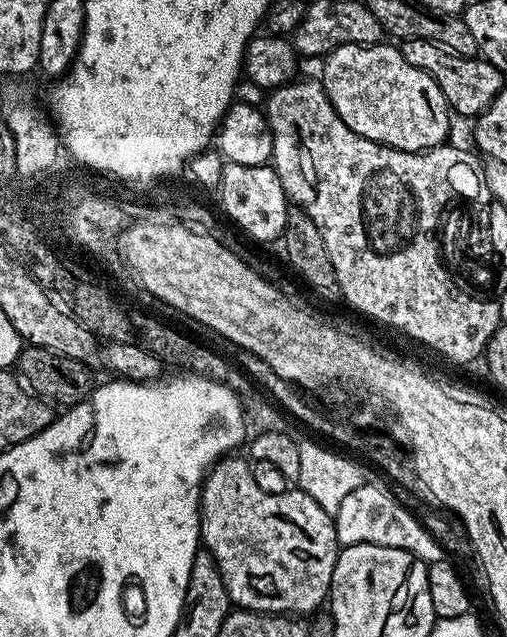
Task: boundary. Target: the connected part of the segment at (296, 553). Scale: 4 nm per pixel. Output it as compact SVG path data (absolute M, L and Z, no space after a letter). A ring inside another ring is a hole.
M239 457L220 459L208 470L207 477L203 480L203 496L199 499L199 534L202 546L217 561L225 589L236 608L266 611L269 615L310 616L328 602L331 593L333 569L341 550L335 532L335 520L302 489L283 491L280 495L266 491L247 468L248 460L235 458Z

